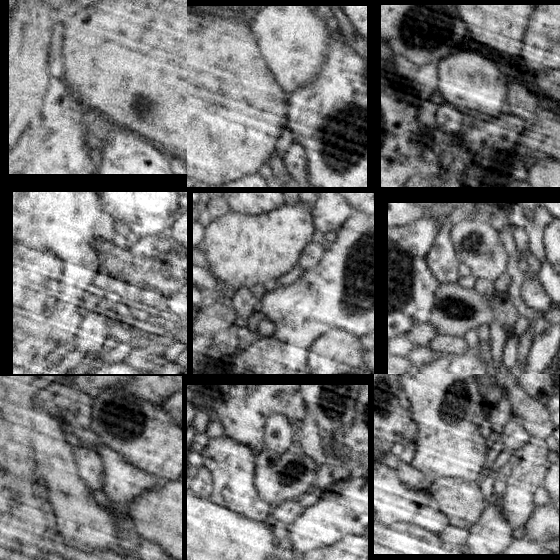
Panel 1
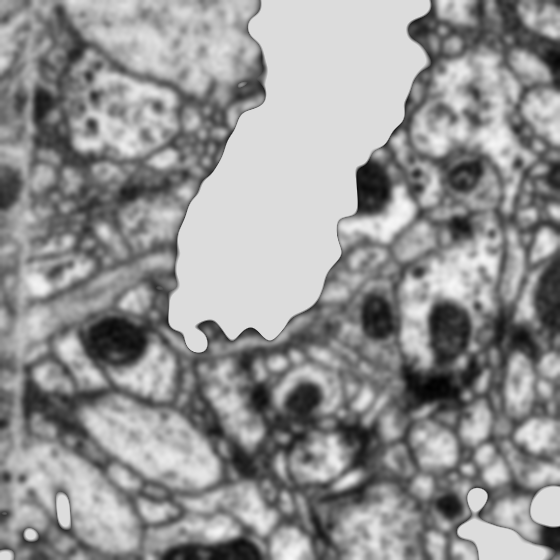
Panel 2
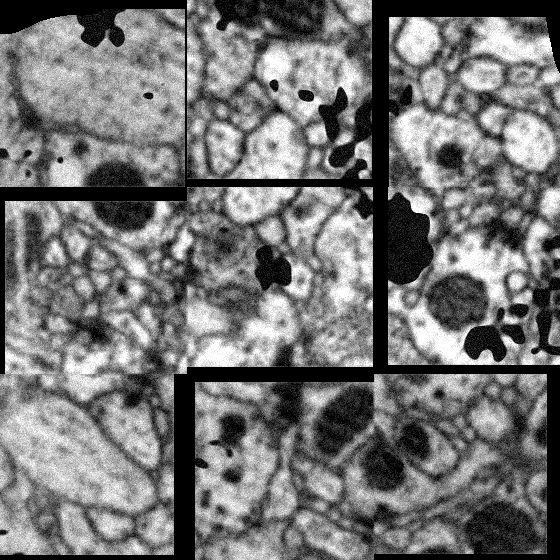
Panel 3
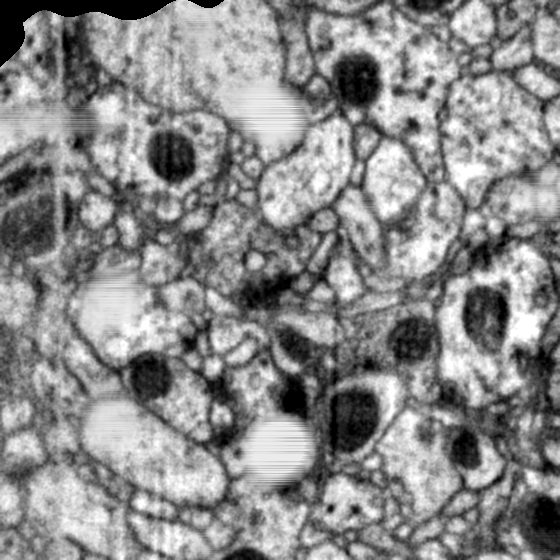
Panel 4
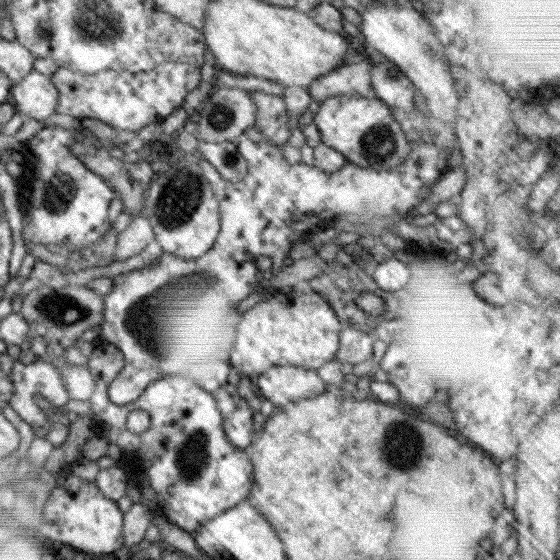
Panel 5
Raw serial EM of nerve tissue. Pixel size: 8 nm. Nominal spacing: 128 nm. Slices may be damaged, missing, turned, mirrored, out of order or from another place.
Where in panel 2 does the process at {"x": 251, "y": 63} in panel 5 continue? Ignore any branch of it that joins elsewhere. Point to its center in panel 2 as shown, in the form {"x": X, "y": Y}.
{"x": 164, "y": 445}

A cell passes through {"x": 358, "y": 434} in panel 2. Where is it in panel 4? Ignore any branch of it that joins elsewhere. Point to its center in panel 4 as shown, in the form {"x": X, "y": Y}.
{"x": 346, "y": 503}

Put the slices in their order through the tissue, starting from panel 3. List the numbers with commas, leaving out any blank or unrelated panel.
3, 4, 2, 1, 5

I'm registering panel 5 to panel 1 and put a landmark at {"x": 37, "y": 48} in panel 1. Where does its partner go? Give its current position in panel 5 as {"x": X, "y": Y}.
{"x": 527, "y": 490}

